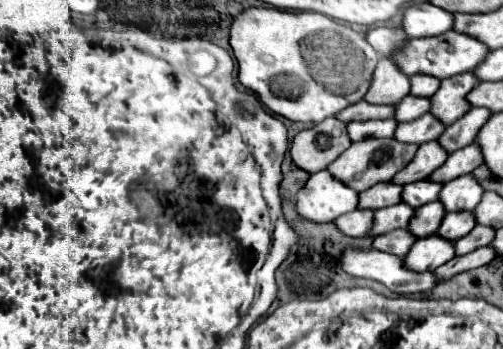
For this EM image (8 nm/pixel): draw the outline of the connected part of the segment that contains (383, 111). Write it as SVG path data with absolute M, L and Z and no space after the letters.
M359 101L347 111L341 111L337 119L349 123L349 121L367 121L367 119L393 119L395 117L395 107L393 105L373 105L367 101Z

